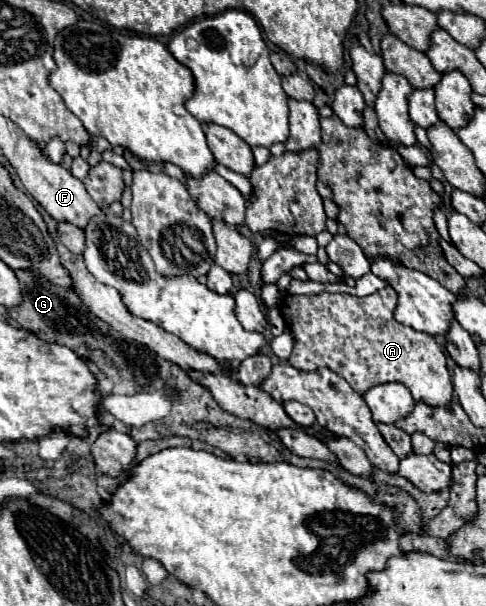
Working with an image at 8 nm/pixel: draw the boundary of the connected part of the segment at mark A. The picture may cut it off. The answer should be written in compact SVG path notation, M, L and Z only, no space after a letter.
M391 286L365 298L341 292L321 292L311 296L287 294L279 302L279 310L295 342L287 362L305 372L329 366L341 374L357 394L363 394L377 384L401 382L411 390L415 402L425 402L429 406L449 404L453 386L441 346L433 336L395 322L395 304L397 294Z

